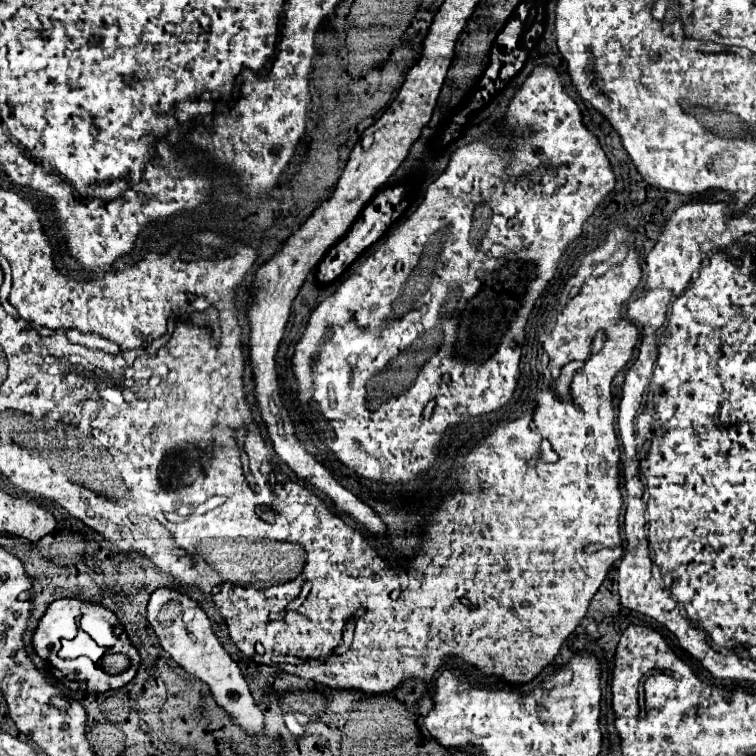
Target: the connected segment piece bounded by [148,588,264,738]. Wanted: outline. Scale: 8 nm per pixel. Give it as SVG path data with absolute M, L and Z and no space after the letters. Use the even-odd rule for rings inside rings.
M158 588L158 590L152 592L150 602L148 602L148 622L152 624L162 650L178 666L182 666L188 674L202 680L210 688L212 698L230 716L232 724L240 726L248 738L264 736L264 712L262 712L262 708L254 702L254 698L250 694L250 688L248 688L238 664L232 662L228 652L220 646L218 638L212 632L210 620L206 618L202 608L194 600L190 600L184 594L178 594L176 590L170 590L170 588ZM168 600L178 600L182 604L182 614L170 626L160 626L156 616L158 616L162 604L166 604Z

